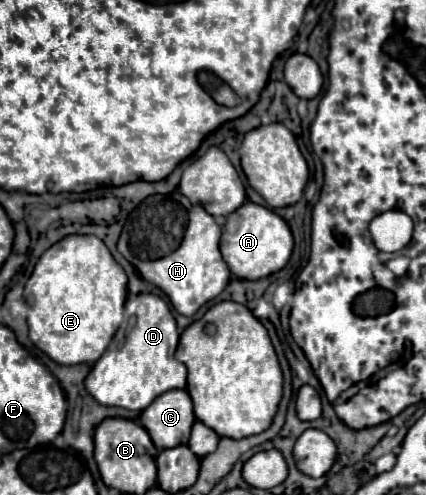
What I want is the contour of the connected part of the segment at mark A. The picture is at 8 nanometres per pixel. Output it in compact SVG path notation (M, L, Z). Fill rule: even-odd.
M244 202L238 210L226 216L226 224L222 226L220 252L230 268L230 272L244 280L260 280L278 270L282 270L292 254L292 234L288 224L270 208Z

